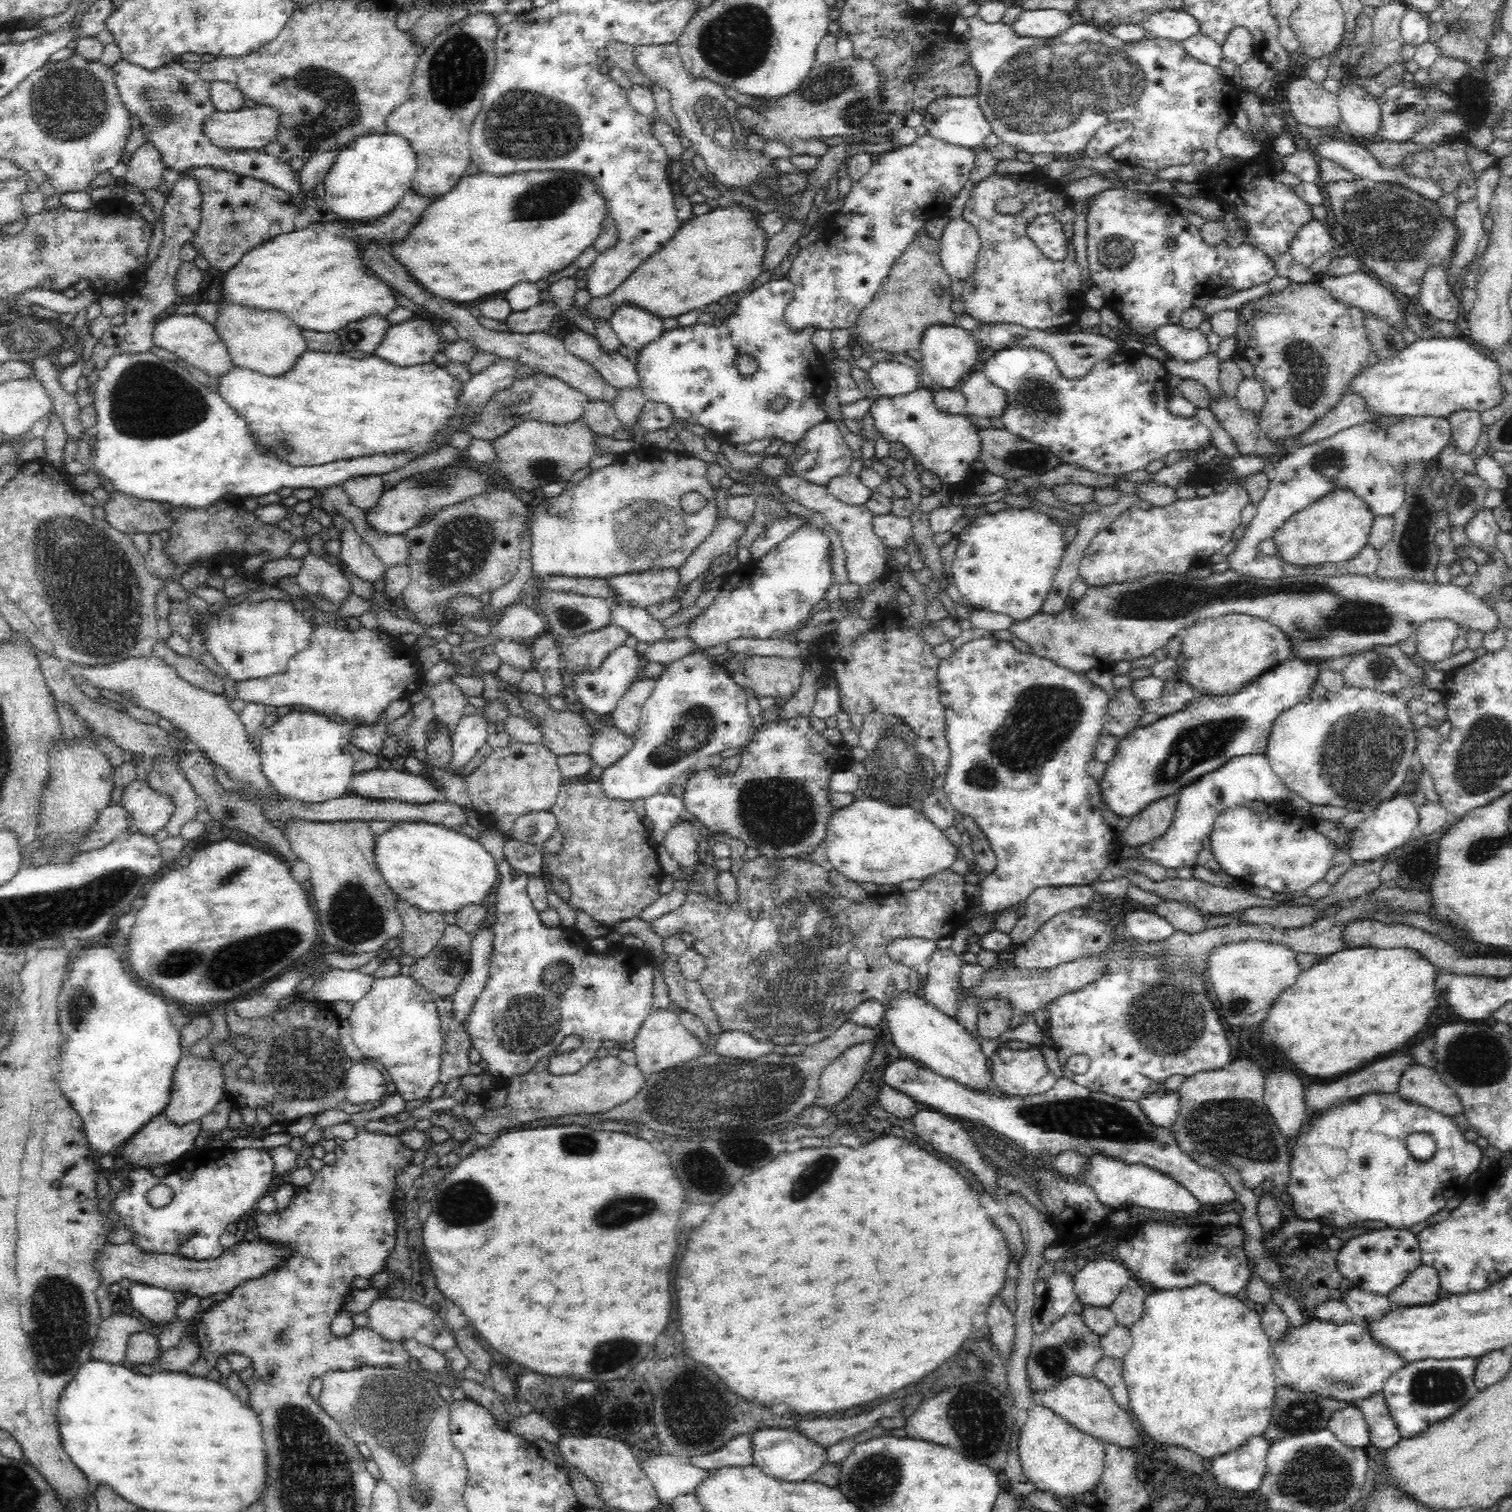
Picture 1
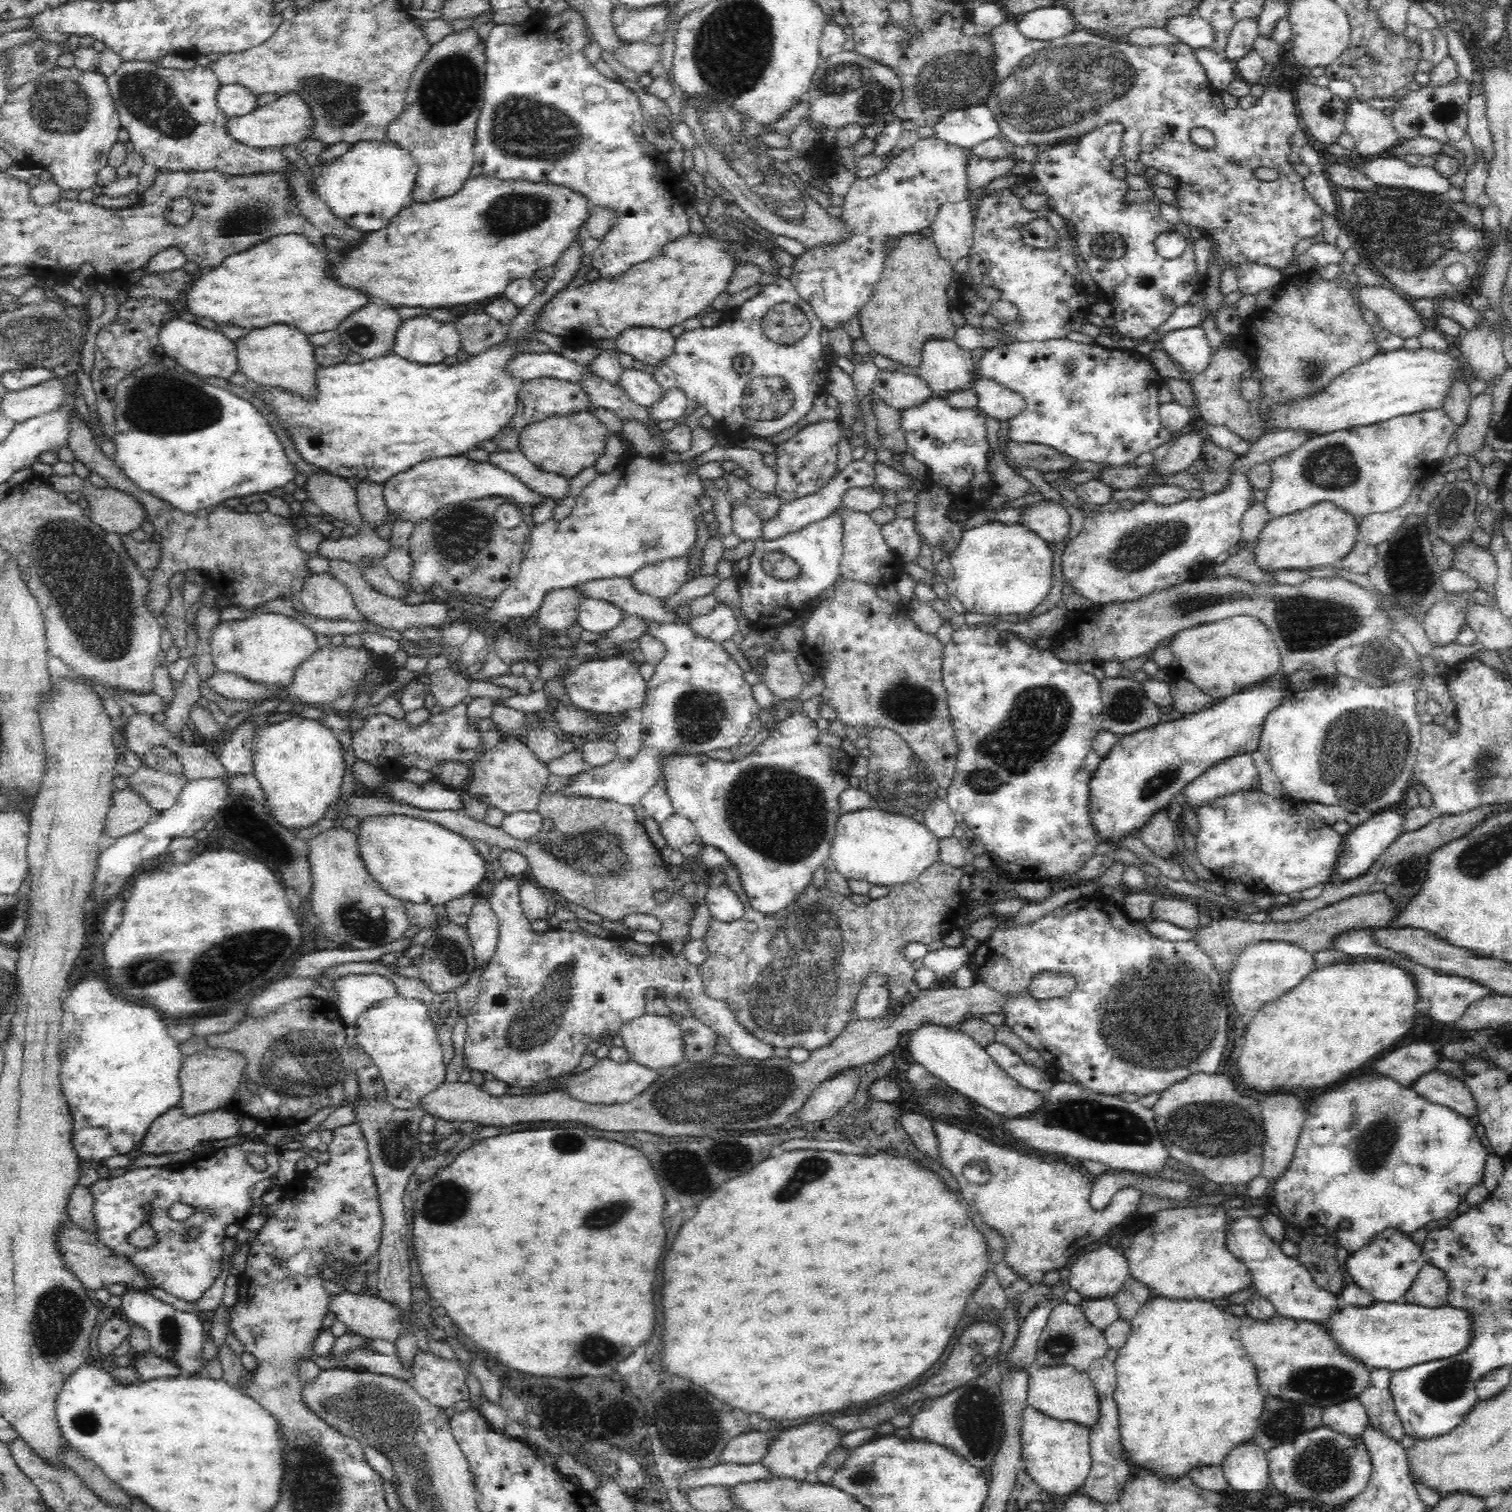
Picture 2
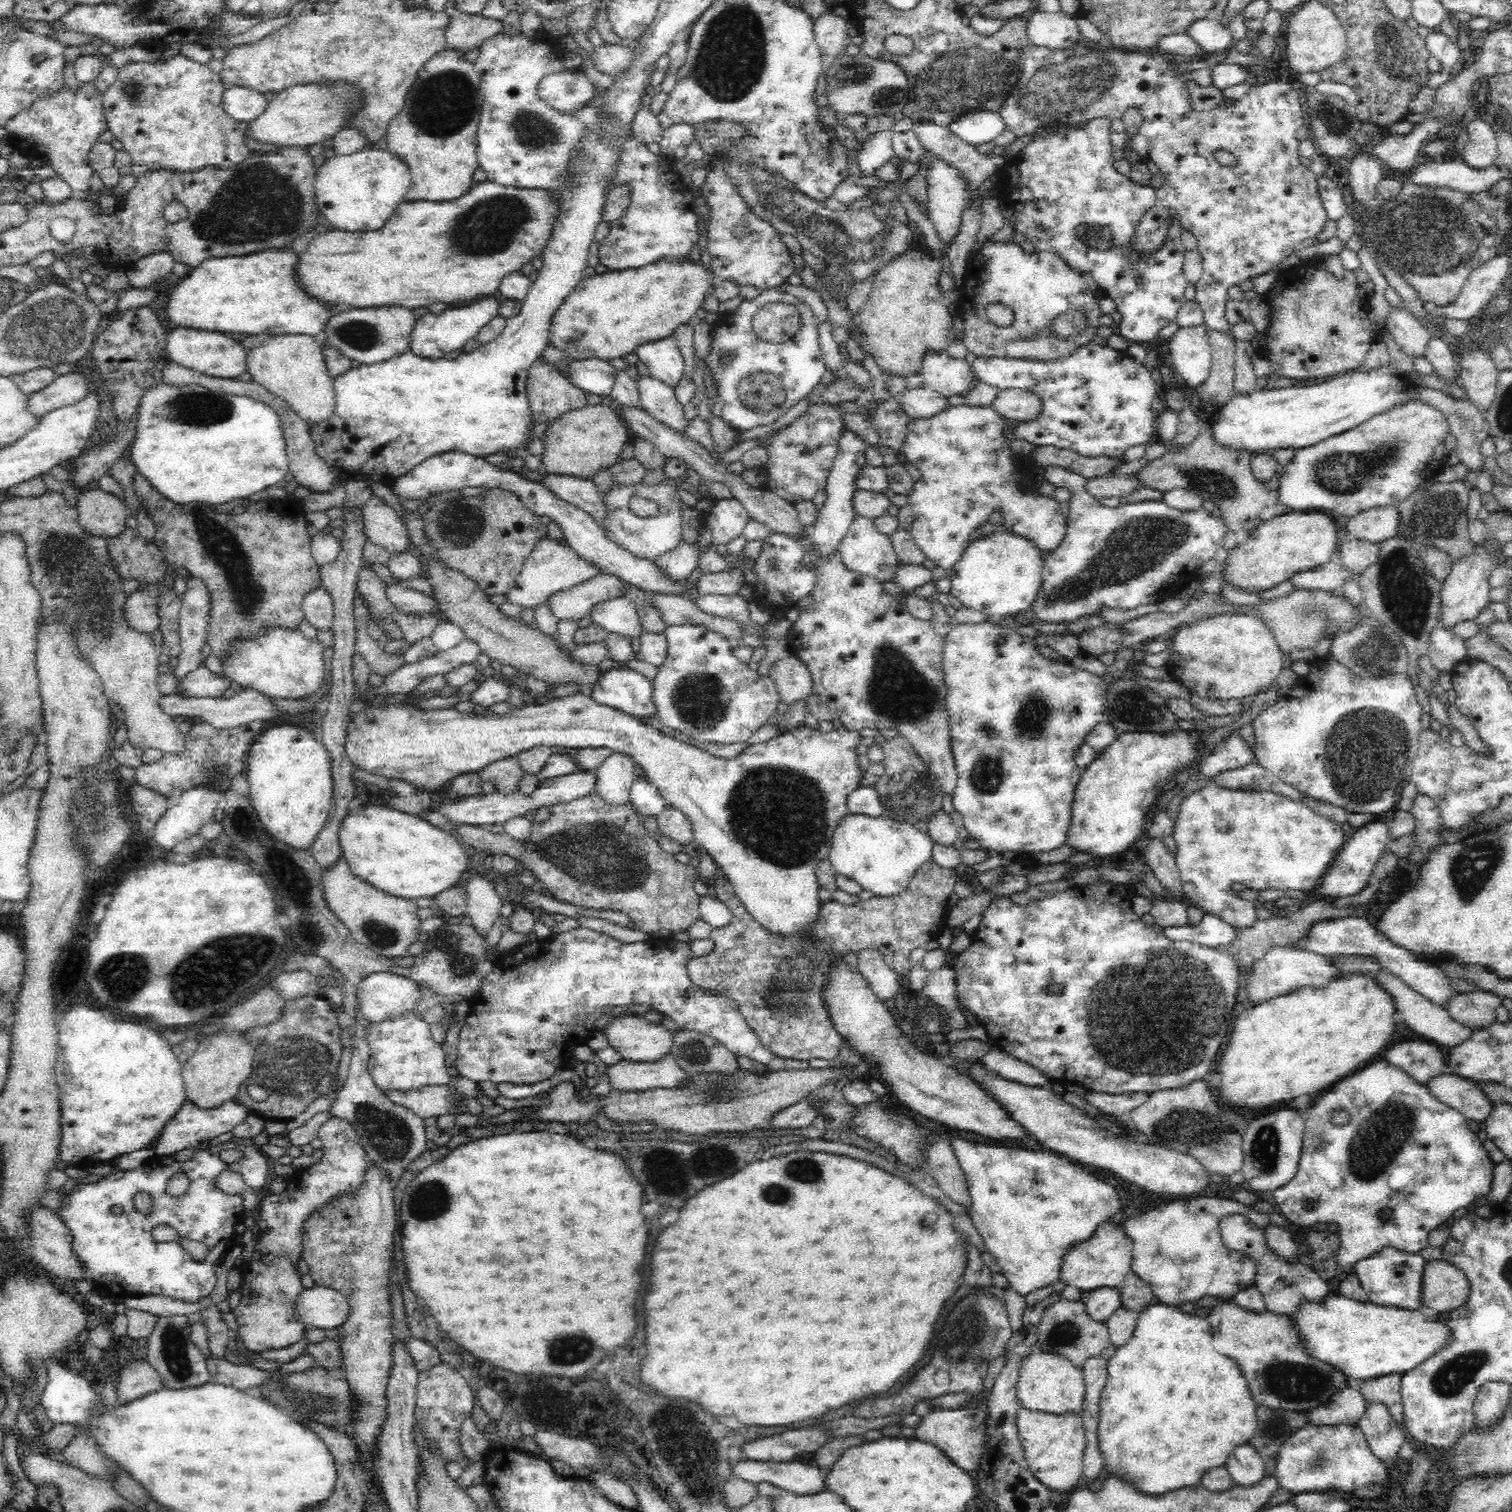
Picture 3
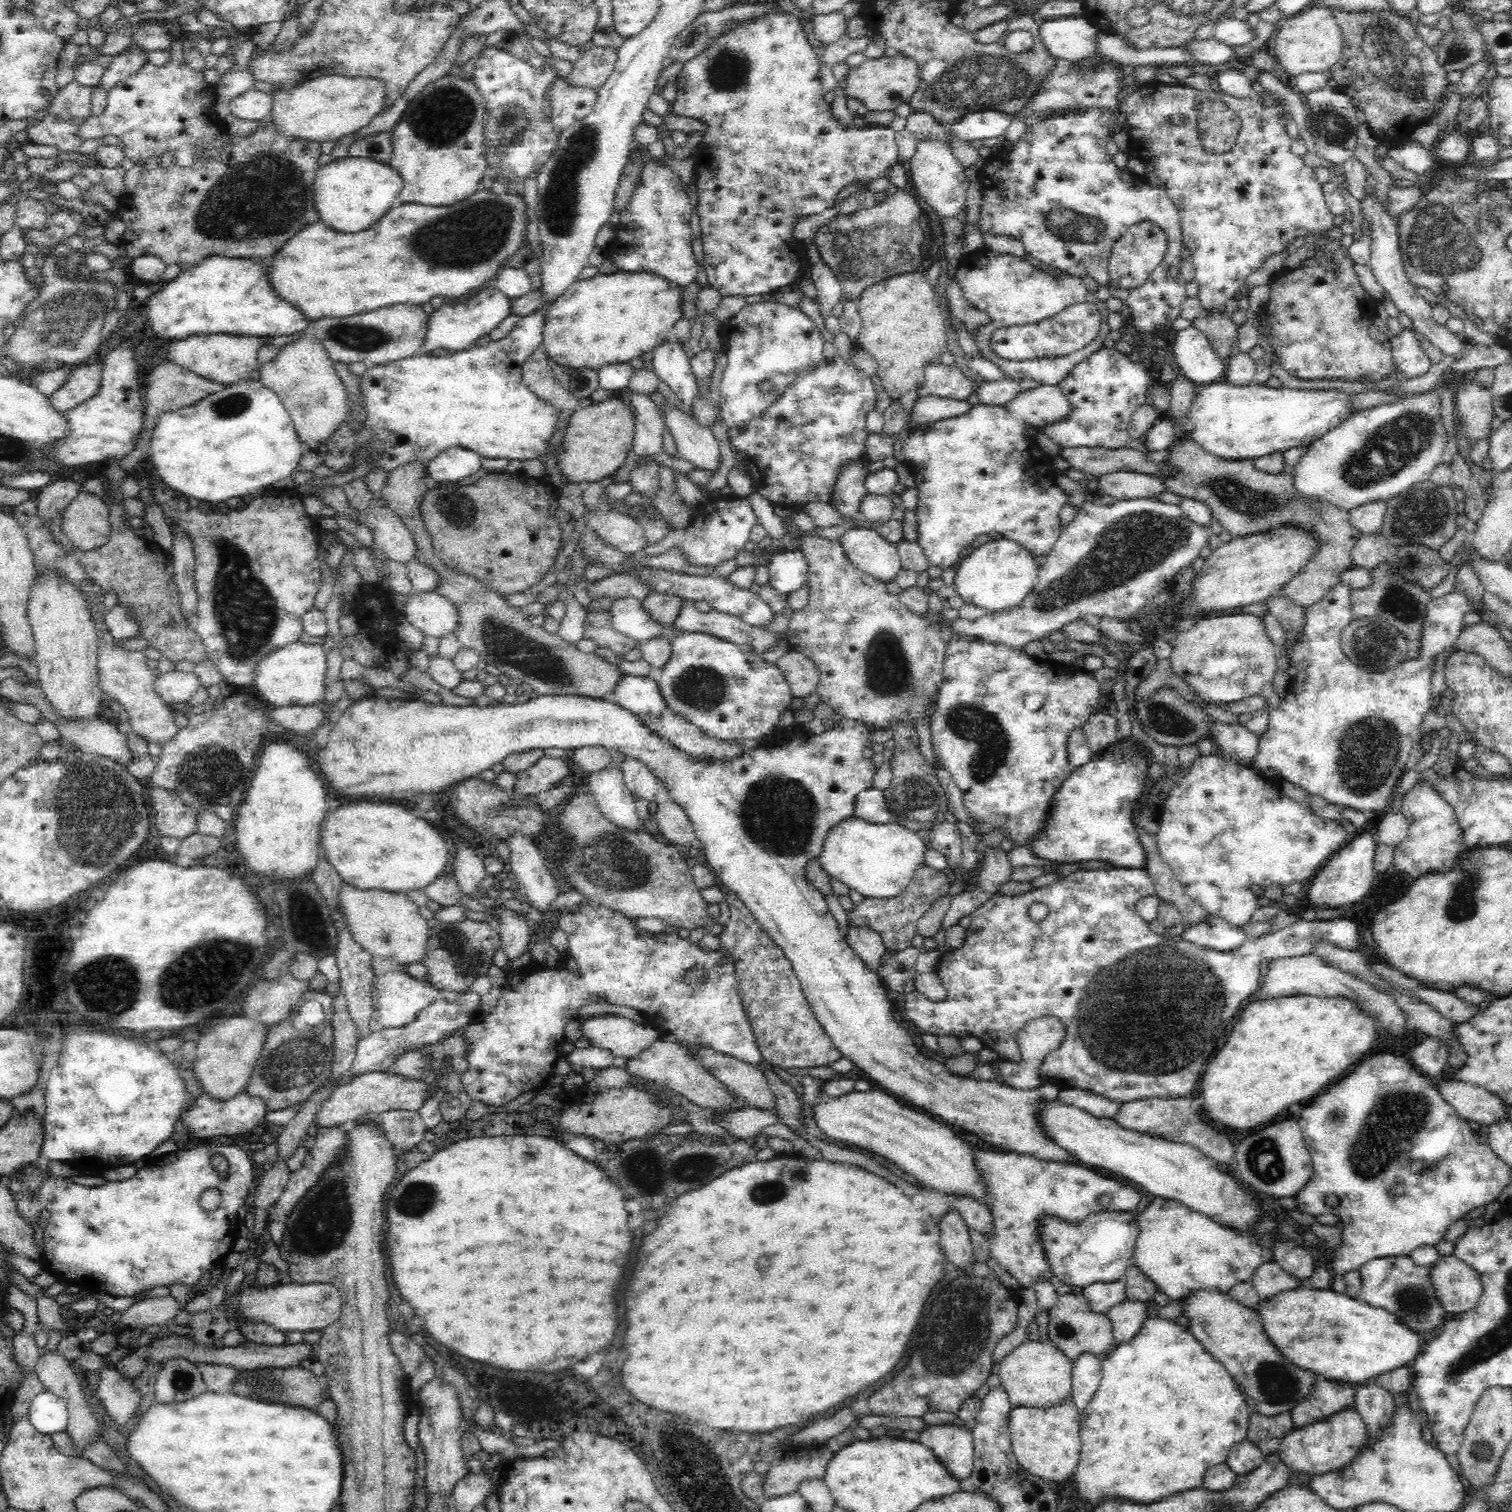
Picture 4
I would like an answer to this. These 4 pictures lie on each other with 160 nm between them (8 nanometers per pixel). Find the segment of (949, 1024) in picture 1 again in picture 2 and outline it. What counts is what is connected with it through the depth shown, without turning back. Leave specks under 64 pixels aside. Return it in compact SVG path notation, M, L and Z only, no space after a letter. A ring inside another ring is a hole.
M918 1028L909 1033L907 1047L917 1064L922 1065L953 1089L978 1102L980 1106L996 1112L1003 1118L1024 1120L1046 1106L1046 1093L1024 1088L1006 1074L1004 1068L996 1065L996 1061L985 1048L976 1044L968 1035L964 1036L958 1032L956 1028Z

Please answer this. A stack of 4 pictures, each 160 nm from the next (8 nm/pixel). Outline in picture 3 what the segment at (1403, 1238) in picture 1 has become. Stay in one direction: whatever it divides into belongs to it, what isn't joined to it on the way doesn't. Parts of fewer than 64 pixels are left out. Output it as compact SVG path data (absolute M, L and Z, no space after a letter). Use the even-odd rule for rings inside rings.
M1384 1248L1382 1252L1378 1252L1366 1260L1359 1260L1355 1264L1354 1273L1366 1291L1367 1300L1372 1304L1406 1310L1420 1310L1423 1306L1422 1280L1426 1263L1427 1261L1418 1253L1408 1254L1393 1248Z

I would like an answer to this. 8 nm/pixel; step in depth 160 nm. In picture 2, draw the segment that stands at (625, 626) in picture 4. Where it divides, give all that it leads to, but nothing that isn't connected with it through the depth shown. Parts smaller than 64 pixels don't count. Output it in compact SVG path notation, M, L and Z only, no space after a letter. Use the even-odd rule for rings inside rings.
M587 599L578 610L578 622L583 630L610 632L626 614L614 604L600 599Z

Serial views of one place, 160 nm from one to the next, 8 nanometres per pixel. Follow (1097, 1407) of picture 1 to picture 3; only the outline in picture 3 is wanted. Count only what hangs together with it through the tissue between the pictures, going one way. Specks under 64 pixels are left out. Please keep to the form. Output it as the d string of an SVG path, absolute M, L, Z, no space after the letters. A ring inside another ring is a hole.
M1036 1348L1022 1355L1017 1364L1015 1391L1017 1402L1027 1410L1055 1415L1068 1412L1082 1414L1085 1391L1083 1372L1065 1356Z

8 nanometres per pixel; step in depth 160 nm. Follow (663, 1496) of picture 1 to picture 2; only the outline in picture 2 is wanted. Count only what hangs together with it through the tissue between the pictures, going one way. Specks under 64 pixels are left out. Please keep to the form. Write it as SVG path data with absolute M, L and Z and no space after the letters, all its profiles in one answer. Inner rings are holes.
M762 1462L756 1464L720 1463L708 1470L684 1472L681 1476L689 1489L702 1486L728 1486L730 1488L741 1483L750 1483L763 1479L774 1479L773 1474Z

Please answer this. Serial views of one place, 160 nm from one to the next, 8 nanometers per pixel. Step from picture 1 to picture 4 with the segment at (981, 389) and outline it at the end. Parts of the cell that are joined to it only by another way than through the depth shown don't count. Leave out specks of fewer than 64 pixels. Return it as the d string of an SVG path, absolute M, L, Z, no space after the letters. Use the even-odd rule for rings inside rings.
M1036 385L1036 388L1020 392L1004 407L1039 429L1068 420L1072 414L1072 405L1058 385Z

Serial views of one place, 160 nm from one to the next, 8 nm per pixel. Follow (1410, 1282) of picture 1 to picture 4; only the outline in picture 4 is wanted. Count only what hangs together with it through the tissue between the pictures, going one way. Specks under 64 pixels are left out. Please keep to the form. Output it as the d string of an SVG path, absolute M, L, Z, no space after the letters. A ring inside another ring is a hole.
M1453 1254L1440 1255L1431 1267L1436 1295L1446 1312L1474 1310L1482 1298L1482 1279L1476 1269Z

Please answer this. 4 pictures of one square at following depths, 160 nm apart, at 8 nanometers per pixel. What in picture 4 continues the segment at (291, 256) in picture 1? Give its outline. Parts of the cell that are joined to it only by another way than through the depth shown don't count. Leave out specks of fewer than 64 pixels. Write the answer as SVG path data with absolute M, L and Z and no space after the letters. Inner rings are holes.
M206 258L170 280L145 301L148 333L162 345L190 336L286 336L308 333L310 322L292 306L280 302L268 288L260 266L250 259Z

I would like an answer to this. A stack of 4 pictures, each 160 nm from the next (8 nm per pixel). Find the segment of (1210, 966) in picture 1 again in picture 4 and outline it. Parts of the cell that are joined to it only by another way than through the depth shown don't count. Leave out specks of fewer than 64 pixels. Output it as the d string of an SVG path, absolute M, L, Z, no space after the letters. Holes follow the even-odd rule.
M1315 955L1277 959L1268 967L1268 974L1264 976L1261 986L1265 999L1288 996L1340 997L1354 1003L1358 1011L1378 1022L1384 1028L1384 1032L1390 1032L1396 1038L1406 1038L1410 1032L1415 1032L1414 1028L1408 1025L1407 1013L1398 1005L1395 997L1381 992L1380 988L1368 983L1368 981L1360 980L1348 972L1322 963L1320 958Z

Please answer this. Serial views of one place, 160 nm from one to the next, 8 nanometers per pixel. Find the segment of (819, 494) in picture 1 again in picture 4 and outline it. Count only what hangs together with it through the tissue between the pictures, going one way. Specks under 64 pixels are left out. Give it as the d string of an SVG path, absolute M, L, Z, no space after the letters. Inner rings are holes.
M872 528L848 530L839 542L856 567L883 583L894 581L902 568L897 545L888 543Z

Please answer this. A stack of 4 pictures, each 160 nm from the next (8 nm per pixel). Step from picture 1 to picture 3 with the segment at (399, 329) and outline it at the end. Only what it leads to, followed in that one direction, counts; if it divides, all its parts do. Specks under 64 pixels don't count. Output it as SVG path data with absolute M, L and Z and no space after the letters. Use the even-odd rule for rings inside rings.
M488 295L478 297L471 305L446 309L440 314L426 314L426 316L419 314L412 332L410 351L416 353L416 356L432 359L450 357L459 353L468 340L476 339L476 334L484 328L484 325L498 315L499 308L498 296Z

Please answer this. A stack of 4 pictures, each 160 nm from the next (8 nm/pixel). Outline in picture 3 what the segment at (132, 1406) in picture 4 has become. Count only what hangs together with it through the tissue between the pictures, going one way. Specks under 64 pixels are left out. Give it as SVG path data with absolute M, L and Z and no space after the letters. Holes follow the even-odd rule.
M128 1362L121 1367L116 1378L115 1407L124 1407L134 1400L140 1400L146 1394L162 1389L160 1376L148 1362Z

